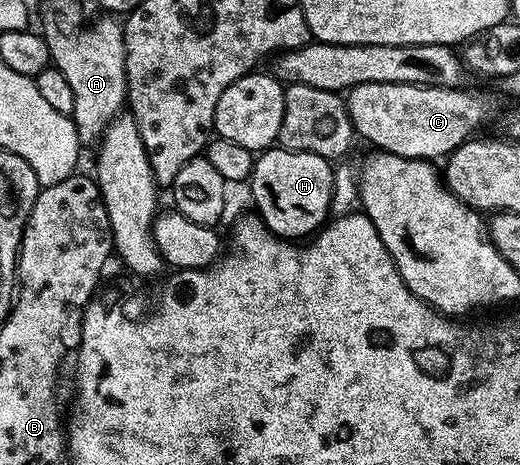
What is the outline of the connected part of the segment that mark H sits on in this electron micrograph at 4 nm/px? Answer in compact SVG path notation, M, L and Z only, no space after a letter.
M281 146L265 149L255 159L254 172L248 181L250 196L258 207L257 215L263 225L279 238L309 237L317 233L331 215L334 172L330 168L333 168L331 161L320 154L293 152Z

